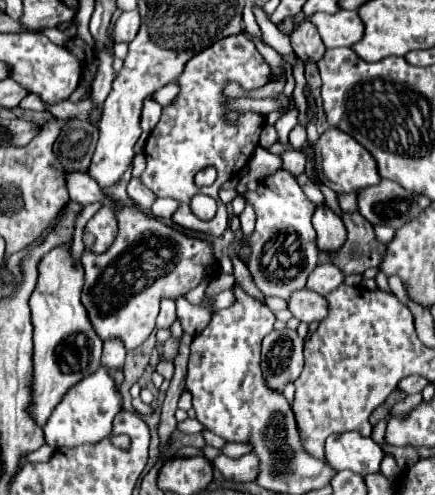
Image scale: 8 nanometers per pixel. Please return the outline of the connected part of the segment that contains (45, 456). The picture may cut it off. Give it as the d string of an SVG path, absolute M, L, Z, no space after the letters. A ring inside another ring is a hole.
M44 444L37 451L28 454L27 460L32 463L48 462L51 456L53 456L53 454L54 454L54 450L47 444Z

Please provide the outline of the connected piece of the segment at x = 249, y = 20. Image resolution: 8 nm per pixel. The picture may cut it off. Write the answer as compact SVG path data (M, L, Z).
M247 4L245 10L243 10L243 26L245 26L247 32L251 32L251 34L255 34L255 36L261 38L261 30L259 30L259 26L257 26L257 22L255 22L253 12L251 12L251 4Z

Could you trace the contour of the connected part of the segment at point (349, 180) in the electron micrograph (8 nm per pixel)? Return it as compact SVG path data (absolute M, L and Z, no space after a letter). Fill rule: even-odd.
M329 128L319 136L319 140L315 144L315 158L317 158L321 182L327 184L337 194L359 192L361 188L379 184L379 180L381 180L381 176L377 172L377 162L373 160L373 156L365 148L361 148L361 144L357 144L351 136L347 136L345 132L341 132L337 128Z

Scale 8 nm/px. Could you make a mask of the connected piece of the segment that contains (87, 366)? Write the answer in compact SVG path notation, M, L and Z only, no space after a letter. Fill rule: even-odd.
M57 248L49 252L39 264L39 282L31 296L31 320L35 326L33 332L33 374L31 374L31 414L37 426L45 426L53 408L61 396L79 380L97 372L101 368L101 350L103 342L93 332L85 308L81 304L81 284L83 268L73 264L71 250Z

